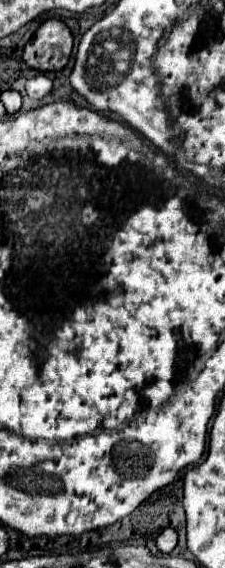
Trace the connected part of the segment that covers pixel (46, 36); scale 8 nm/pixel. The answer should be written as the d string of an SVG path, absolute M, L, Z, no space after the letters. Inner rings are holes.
M56 18L46 20L32 40L24 46L22 60L40 72L62 70L72 54L72 34L68 26Z

